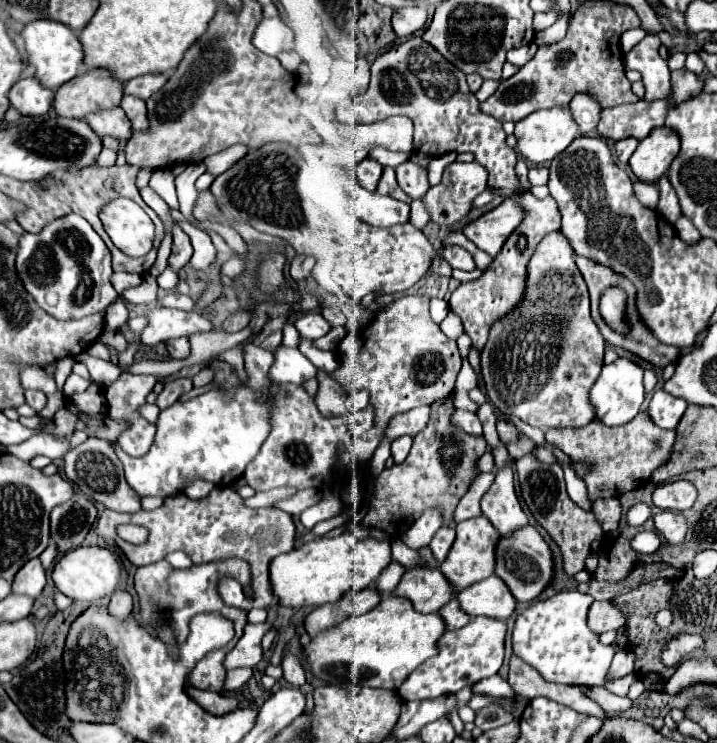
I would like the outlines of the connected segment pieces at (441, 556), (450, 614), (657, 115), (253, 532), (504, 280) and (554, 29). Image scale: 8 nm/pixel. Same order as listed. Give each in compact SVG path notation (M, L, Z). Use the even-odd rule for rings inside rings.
M442 527L442 529L438 529L436 535L432 537L430 549L432 549L432 553L434 553L434 557L436 557L438 561L444 561L446 555L448 555L448 549L452 547L452 543L454 543L454 529Z
M452 599L452 601L450 601L448 605L444 605L438 613L442 615L442 619L446 621L446 625L448 625L448 629L450 629L450 631L452 631L452 629L460 629L460 627L468 625L468 621L470 621L470 617L460 609L458 599Z
M638 101L632 105L618 105L602 111L602 119L598 123L598 135L604 139L620 141L628 137L636 137L638 141L648 137L652 129L662 127L666 119L666 103L664 101Z
M214 487L212 493L200 501L194 501L186 497L184 493L176 493L172 497L164 499L164 505L156 511L136 511L136 513L118 513L106 509L98 517L96 525L96 535L106 539L114 539L116 545L124 551L124 555L130 559L132 565L142 567L160 561L164 555L172 551L184 551L192 563L208 563L216 559L228 559L228 557L240 557L246 559L252 567L252 585L254 585L254 599L246 599L242 593L242 585L234 577L222 577L218 581L218 593L226 605L232 605L236 609L278 609L280 605L276 603L276 595L270 585L270 561L280 555L288 553L294 549L296 541L296 525L292 515L274 509L274 507L264 507L264 509L248 509L242 505L240 495L230 489L230 487ZM118 523L134 523L134 525L144 525L148 527L150 535L144 545L132 545L122 541L116 535L116 525Z
M526 193L520 197L520 203L526 209L526 219L522 225L510 235L506 241L504 249L494 257L492 265L486 269L486 273L472 283L462 283L452 295L450 295L450 309L462 319L462 325L466 333L470 331L470 339L474 347L482 353L488 333L492 325L500 319L506 317L514 307L524 301L524 287L526 287L526 277L528 277L528 261L532 253L536 251L536 245L542 241L544 235L558 231L560 229L560 211L558 205L552 197L546 199L536 199L532 193Z
M560 17L552 27L544 29L544 31L538 31L534 35L534 41L538 45L554 45L554 43L558 43L558 41L564 39L566 29L568 29L568 19L566 17Z

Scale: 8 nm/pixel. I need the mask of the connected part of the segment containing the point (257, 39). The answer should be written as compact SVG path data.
M280 17L262 19L252 43L266 55L278 55L294 49L294 31Z

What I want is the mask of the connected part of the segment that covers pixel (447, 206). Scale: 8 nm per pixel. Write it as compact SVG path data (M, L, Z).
M476 161L472 163L450 163L446 169L444 169L444 175L442 175L442 181L434 187L428 189L428 193L422 197L424 201L424 207L430 215L430 221L436 223L436 225L444 225L448 229L452 229L458 221L466 219L468 213L472 211L472 203L474 203L474 197L478 197L484 189L486 189L486 179L488 179L488 173L484 167L480 167Z

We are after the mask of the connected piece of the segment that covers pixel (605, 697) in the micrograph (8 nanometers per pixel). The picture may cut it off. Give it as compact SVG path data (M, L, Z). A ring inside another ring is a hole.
M582 689L588 697L592 697L604 711L608 713L626 713L630 711L636 703L628 697L616 697L604 689Z

